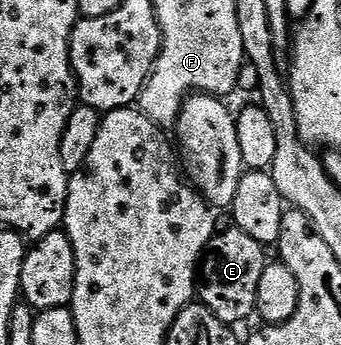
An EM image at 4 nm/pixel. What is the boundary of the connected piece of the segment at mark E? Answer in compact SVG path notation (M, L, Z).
M233 226L227 228L227 232L219 231L215 234L206 247L200 261L200 275L196 280L196 296L205 308L212 310L212 314L220 318L220 322L238 326L241 320L255 315L258 306L256 290L260 290L260 274L264 274L268 257L266 257L267 249L260 242L256 242L256 238L248 238L248 234L244 234L239 228Z

